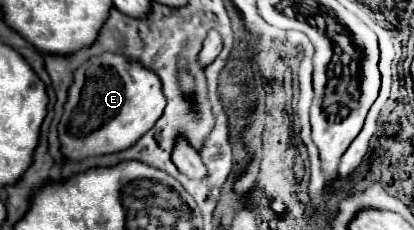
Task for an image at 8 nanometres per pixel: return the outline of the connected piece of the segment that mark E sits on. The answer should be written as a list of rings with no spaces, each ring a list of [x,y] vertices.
[[[104,53],[102,57],[84,63],[74,73],[74,83],[68,91],[68,103],[64,105],[64,115],[58,123],[62,155],[70,161],[84,161],[90,155],[110,155],[130,149],[146,131],[150,131],[150,127],[154,127],[164,105],[166,99],[156,73],[138,63],[126,61],[122,55]]]

